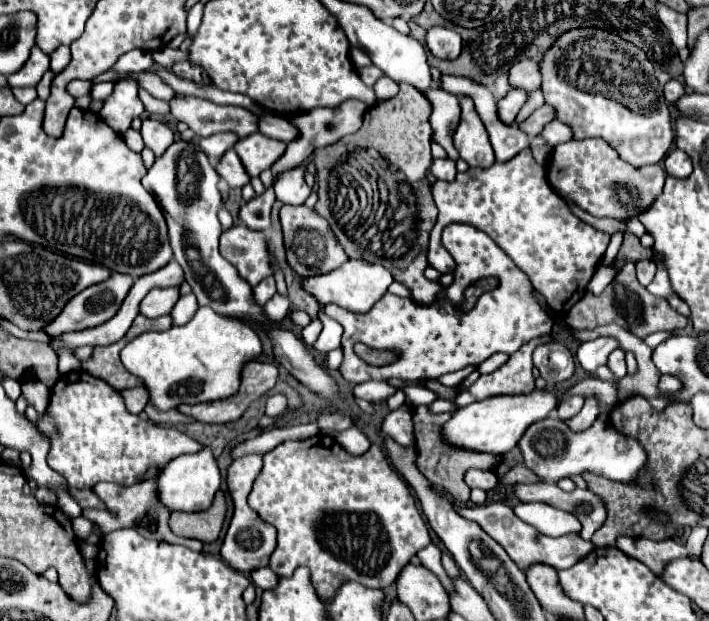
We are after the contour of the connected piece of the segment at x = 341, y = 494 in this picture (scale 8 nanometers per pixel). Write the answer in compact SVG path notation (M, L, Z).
M324 435L304 441L284 441L264 455L264 467L254 481L248 505L278 531L278 547L268 567L278 577L292 575L296 567L308 567L322 599L330 599L344 581L360 581L374 589L392 585L398 571L430 543L428 527L406 481L396 473L376 443L364 455L352 455L336 439Z

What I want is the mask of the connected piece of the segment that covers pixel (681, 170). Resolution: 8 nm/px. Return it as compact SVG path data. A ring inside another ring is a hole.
M672 149L664 159L664 163L666 163L666 173L672 177L684 179L692 173L692 159L680 149Z

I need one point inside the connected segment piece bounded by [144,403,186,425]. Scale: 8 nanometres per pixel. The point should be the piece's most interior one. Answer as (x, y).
(172, 417)

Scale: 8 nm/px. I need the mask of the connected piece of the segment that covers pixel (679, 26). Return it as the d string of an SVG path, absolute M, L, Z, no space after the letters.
M660 5L658 7L658 19L666 25L674 47L684 49L686 47L686 15L678 13L666 5Z

